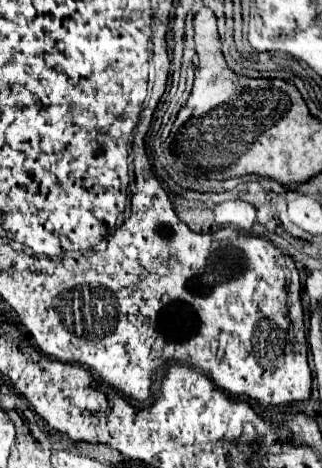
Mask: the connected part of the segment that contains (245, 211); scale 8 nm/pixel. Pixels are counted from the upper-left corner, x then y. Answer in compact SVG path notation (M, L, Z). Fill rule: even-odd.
M233 199L233 201L223 201L215 205L213 215L219 225L231 225L241 231L249 231L251 225L255 223L255 207L247 201Z

